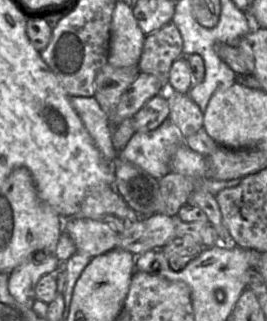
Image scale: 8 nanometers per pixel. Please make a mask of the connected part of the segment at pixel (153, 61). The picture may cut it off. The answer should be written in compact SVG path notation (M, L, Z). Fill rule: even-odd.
M172 21L159 30L145 36L138 67L140 72L152 74L160 80L162 92L168 90L169 71L172 63L183 55L182 46L181 34Z

